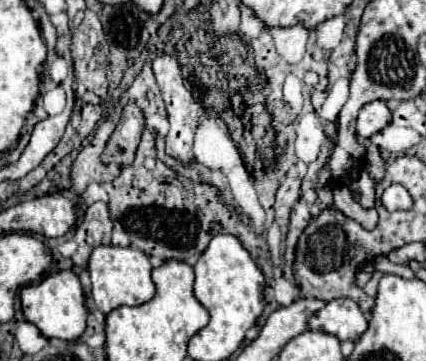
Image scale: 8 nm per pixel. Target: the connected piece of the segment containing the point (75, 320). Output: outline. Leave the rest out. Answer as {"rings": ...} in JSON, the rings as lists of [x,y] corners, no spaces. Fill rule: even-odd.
{"rings":[[[56,272],[46,276],[38,284],[30,284],[20,290],[22,312],[28,322],[32,322],[46,338],[58,338],[74,342],[86,330],[86,298],[84,288],[74,272]]]}

